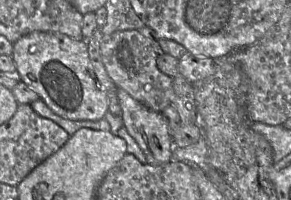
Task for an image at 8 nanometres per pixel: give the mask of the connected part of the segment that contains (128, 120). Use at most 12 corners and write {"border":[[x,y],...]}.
{"border":[[117,89],[122,120],[147,163],[172,161],[167,118]]}

